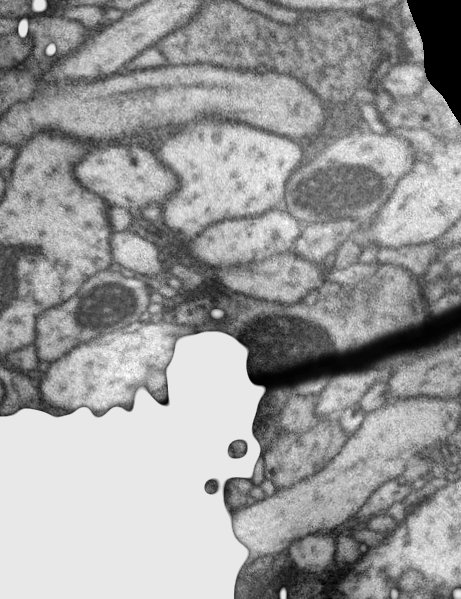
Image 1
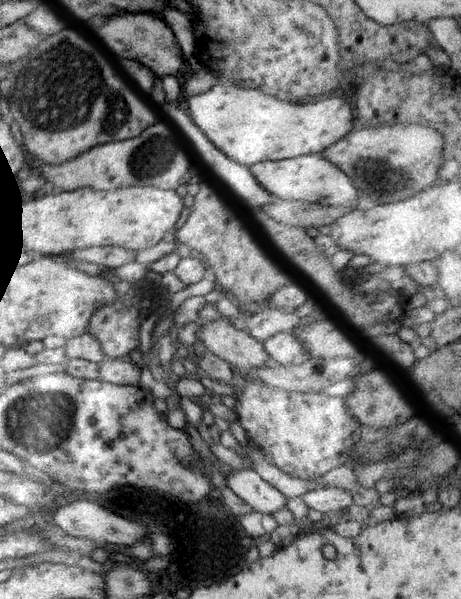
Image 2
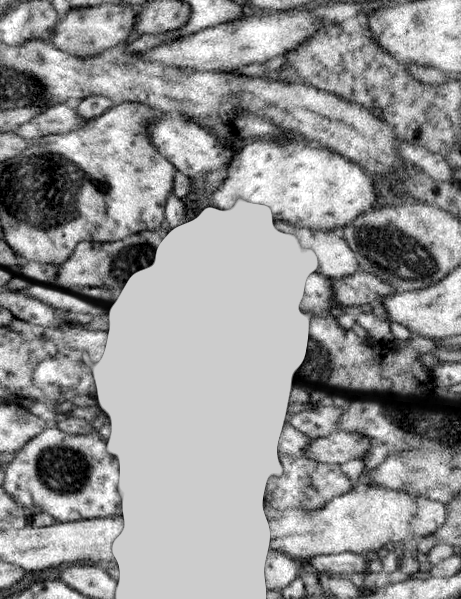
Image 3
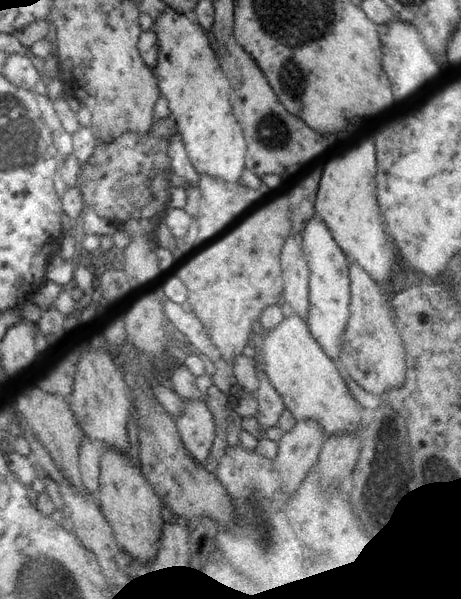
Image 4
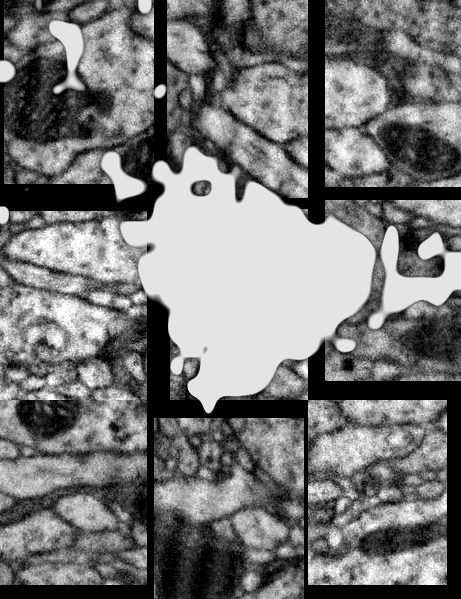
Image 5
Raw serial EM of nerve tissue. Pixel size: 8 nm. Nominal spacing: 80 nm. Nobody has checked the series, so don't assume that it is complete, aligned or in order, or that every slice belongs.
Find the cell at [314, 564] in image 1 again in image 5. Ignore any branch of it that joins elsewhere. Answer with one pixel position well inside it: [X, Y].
[259, 529]

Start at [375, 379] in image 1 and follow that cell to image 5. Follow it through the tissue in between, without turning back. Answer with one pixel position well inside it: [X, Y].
[338, 369]

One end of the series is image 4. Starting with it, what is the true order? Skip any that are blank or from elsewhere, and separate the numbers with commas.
4, 2, 5, 3, 1

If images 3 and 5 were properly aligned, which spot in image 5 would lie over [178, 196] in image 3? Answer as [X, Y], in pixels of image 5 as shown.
[199, 103]

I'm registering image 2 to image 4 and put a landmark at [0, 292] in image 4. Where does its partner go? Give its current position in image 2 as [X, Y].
[191, 476]

